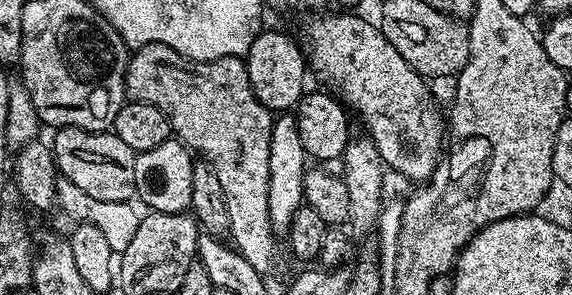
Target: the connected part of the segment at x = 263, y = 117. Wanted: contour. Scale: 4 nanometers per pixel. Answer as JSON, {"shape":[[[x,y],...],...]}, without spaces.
{"shape":[[[162,43],[143,45],[128,58],[124,96],[128,101],[158,106],[168,117],[173,134],[212,166],[222,182],[222,195],[226,195],[231,244],[254,270],[268,275],[280,261],[279,240],[268,218],[268,160],[274,117],[256,100],[245,58],[192,61]]]}

